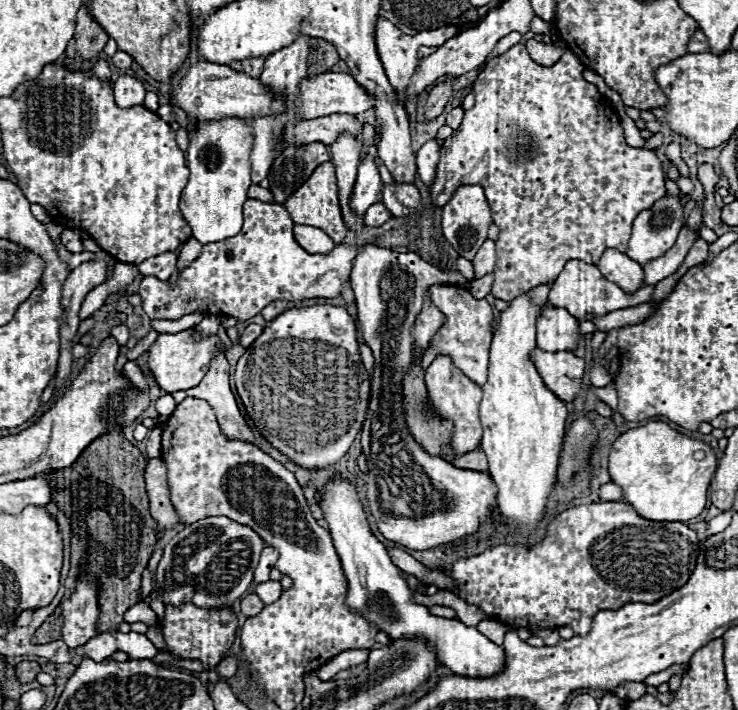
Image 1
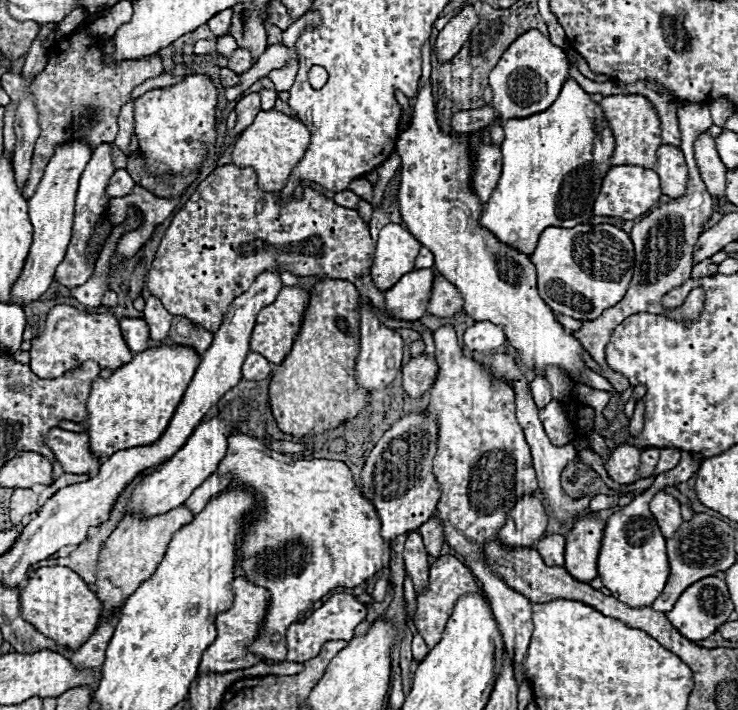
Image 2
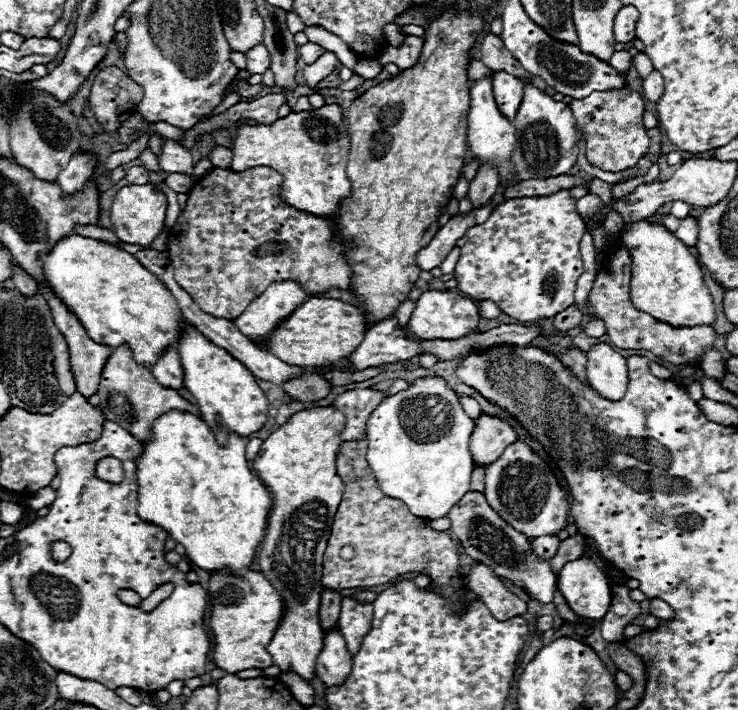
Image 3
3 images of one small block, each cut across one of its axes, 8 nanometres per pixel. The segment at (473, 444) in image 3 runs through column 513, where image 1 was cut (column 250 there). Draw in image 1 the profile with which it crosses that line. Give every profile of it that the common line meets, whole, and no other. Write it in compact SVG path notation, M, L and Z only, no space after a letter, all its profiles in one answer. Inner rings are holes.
M220 354L210 362L210 368L204 380L198 386L186 390L186 394L192 398L206 400L210 404L210 408L216 412L216 418L224 436L228 436L230 440L248 440L250 444L256 444L258 440L240 412L228 380L230 380L228 362L224 354Z

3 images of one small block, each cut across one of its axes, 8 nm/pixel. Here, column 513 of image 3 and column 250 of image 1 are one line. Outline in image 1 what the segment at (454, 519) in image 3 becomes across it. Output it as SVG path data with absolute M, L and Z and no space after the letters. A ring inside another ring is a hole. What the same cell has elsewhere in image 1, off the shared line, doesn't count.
M212 516L186 526L168 542L158 564L156 582L162 602L192 602L200 608L232 606L232 602L242 598L250 588L254 568L264 548L266 544L258 536L258 532L252 532L252 528L248 526L236 524L226 516Z

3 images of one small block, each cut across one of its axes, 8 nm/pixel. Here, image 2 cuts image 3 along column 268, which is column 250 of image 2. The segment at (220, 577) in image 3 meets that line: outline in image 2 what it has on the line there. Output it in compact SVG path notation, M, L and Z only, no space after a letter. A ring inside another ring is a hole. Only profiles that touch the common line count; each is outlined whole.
M234 578L230 586L232 586L232 592L234 592L232 606L228 610L224 610L224 612L216 614L214 624L216 624L216 630L218 630L218 638L212 642L212 646L202 656L202 662L200 662L200 668L198 668L200 676L206 676L208 672L242 670L242 668L250 668L250 666L262 662L262 658L246 652L246 648L258 636L260 624L262 624L266 608L268 608L270 594L260 586L254 586L246 578Z

